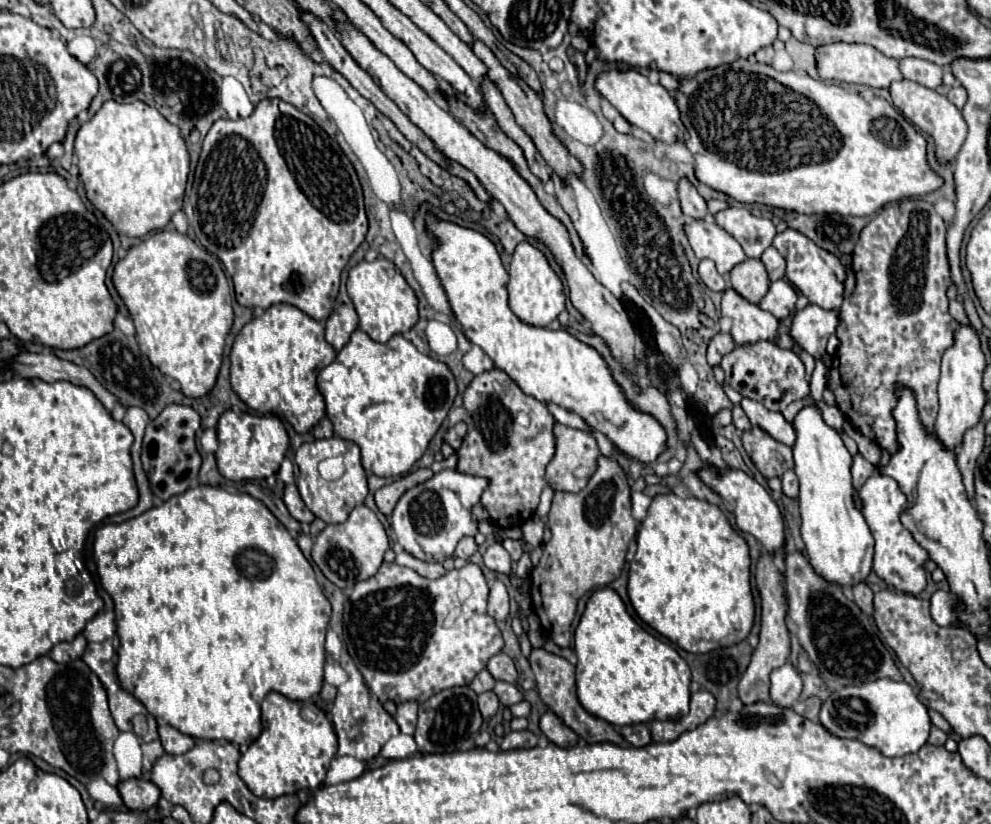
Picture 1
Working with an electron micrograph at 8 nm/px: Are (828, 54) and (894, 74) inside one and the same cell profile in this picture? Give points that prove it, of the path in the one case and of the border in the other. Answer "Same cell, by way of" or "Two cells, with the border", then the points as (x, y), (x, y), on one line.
Same cell, by way of (861, 65)

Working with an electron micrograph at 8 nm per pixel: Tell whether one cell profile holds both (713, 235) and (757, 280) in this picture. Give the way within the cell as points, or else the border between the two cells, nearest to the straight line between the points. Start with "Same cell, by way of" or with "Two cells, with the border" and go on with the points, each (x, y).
Two cells, with the border (726, 276), (729, 274), (729, 271), (731, 271), (731, 269), (735, 265), (741, 264), (741, 261), (745, 261), (746, 258)

